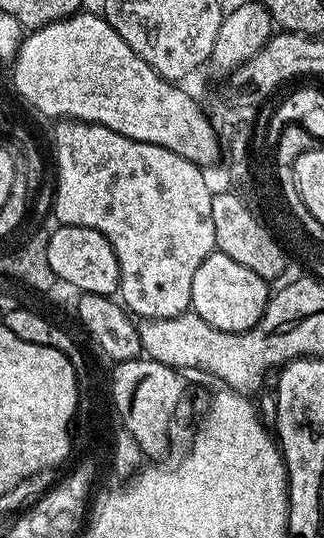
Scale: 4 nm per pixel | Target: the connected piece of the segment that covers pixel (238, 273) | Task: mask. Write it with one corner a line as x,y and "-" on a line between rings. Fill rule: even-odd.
214,251
199,263
199,271
195,271
195,280
191,282
191,309
211,327
219,331
242,333
263,315
271,296
270,282
264,281
255,271
243,267
243,263
235,263
231,255
223,255

